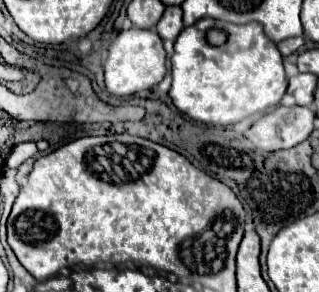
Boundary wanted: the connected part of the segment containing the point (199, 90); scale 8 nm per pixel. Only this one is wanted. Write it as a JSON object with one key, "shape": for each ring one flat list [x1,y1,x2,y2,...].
{"shape":[[202,18,196,24,184,28,174,44,174,56,170,60,172,68,172,88,170,98,174,106,190,116,192,120,204,122,204,124,236,124,252,114,264,112,270,106,276,106,288,86,284,66,282,66,282,54,278,46,264,36,262,24,250,22,250,24,232,24,222,22,214,18]]}

